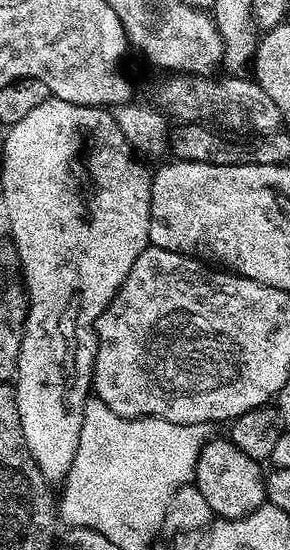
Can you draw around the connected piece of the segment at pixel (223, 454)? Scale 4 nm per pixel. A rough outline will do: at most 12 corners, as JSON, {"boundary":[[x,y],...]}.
{"boundary":[[225,436],[200,451],[193,484],[211,514],[267,504],[263,466]]}

